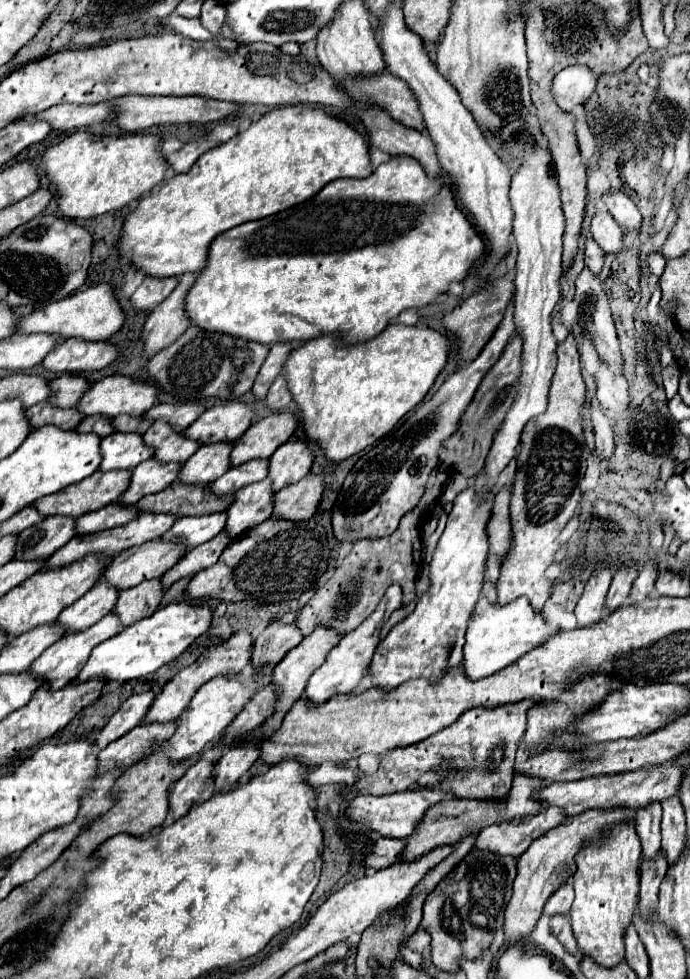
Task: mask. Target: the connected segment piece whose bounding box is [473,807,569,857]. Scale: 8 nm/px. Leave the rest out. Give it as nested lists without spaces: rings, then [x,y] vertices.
[[[549,807],[533,817],[523,817],[499,827],[487,827],[479,833],[473,851],[497,851],[497,855],[519,857],[535,839],[567,823],[567,819],[569,815],[563,815],[563,809]]]

